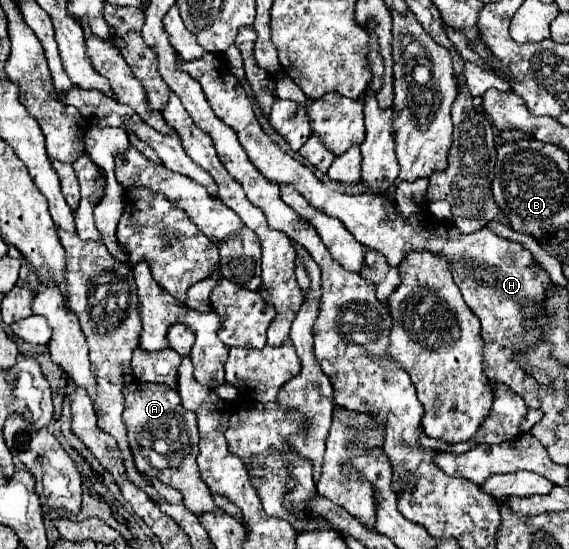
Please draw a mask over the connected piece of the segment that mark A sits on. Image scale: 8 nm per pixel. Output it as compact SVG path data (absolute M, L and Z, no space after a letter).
M131 381L131 385L123 387L123 405L125 405L123 423L129 433L129 447L137 469L177 489L183 495L185 507L195 515L213 511L215 503L211 491L207 489L207 485L203 485L195 463L197 457L195 413L183 409L179 393L167 389L167 385Z

